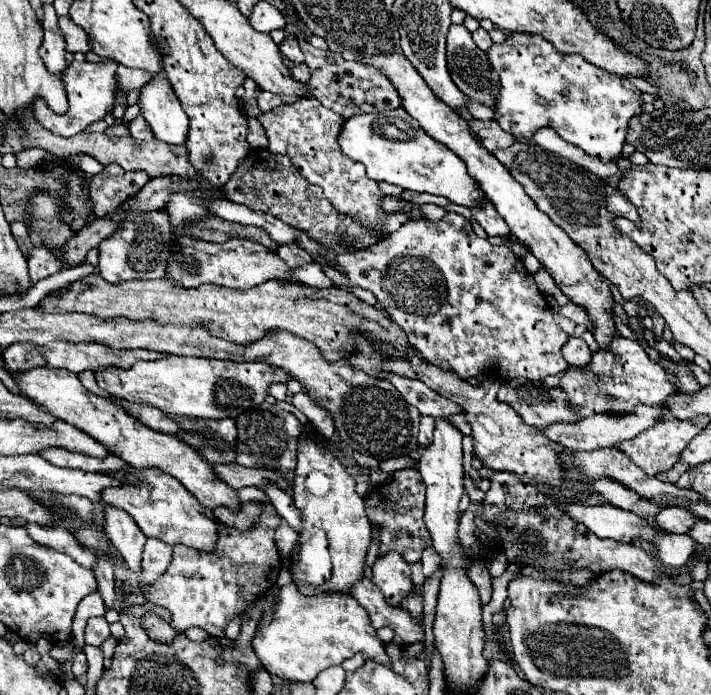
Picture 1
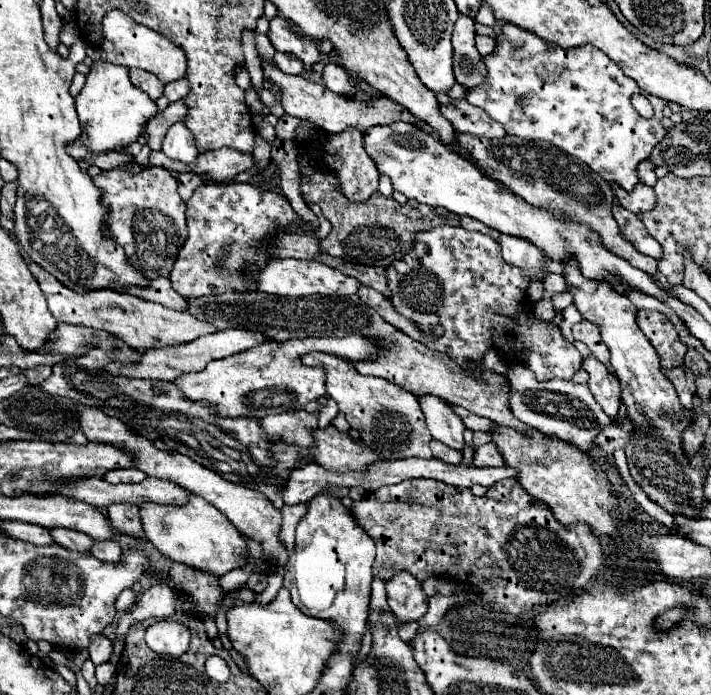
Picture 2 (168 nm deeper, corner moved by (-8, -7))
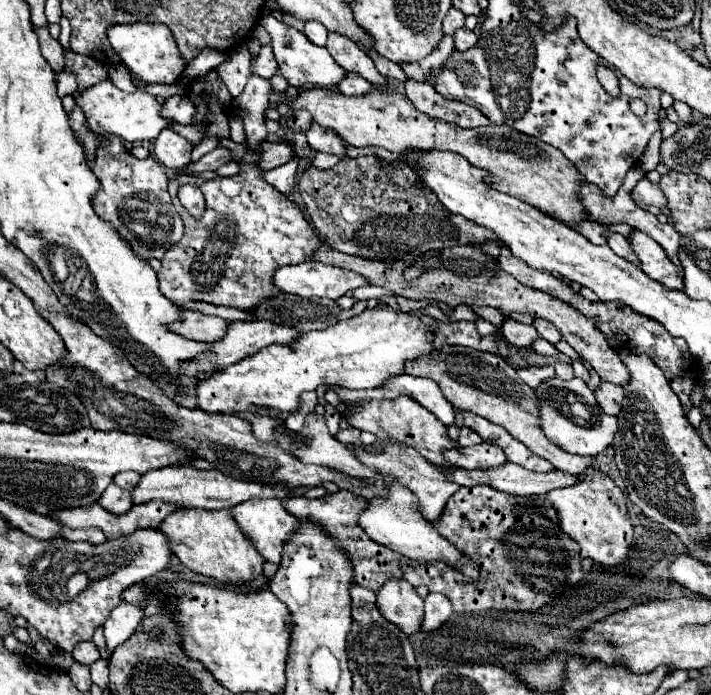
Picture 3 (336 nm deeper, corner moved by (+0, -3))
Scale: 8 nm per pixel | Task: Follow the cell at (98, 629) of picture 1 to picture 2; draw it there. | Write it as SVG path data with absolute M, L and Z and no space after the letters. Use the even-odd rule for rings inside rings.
M96 634L96 636L92 636L88 652L90 652L90 660L94 664L108 662L108 658L112 654L112 640L108 636L104 636L104 634Z

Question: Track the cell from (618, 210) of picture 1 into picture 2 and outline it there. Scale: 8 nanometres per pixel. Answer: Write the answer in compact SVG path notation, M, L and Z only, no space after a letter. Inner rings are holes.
M620 206L620 208L616 208L616 218L618 218L618 226L620 226L624 238L630 240L636 246L636 250L640 250L642 254L648 254L656 260L662 258L662 246L648 234L648 230L644 228L642 220L636 214L632 214Z

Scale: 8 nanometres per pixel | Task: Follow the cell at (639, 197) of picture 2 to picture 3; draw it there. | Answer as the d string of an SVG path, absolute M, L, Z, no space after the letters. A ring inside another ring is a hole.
M642 178L634 190L632 190L632 198L642 204L642 206L658 206L658 208L666 208L668 200L664 198L664 192L652 184L648 178Z

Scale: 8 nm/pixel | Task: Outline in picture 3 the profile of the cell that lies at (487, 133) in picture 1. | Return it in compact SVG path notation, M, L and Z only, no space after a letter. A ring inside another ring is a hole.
M406 80L406 96L416 106L416 110L428 114L430 118L450 122L460 128L480 128L490 124L490 120L474 106L456 100L446 100L426 82Z

